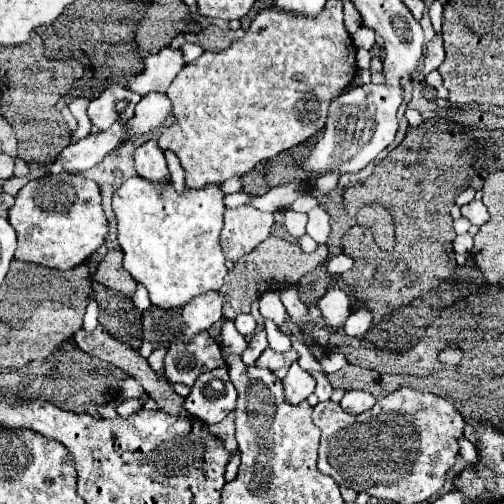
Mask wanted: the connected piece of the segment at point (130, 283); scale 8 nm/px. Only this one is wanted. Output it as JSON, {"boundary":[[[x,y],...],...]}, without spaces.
{"boundary":[[[110,249],[104,255],[104,259],[98,263],[92,279],[106,285],[108,289],[114,289],[114,291],[124,293],[126,297],[132,297],[136,291],[136,281],[122,267],[122,257],[124,255],[120,249]]]}

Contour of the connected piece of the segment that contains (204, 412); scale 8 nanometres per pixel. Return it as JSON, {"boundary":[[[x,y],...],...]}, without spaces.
{"boundary":[[[212,369],[202,373],[192,385],[192,393],[184,399],[184,409],[204,423],[220,423],[236,407],[236,389],[228,379],[228,369]]]}

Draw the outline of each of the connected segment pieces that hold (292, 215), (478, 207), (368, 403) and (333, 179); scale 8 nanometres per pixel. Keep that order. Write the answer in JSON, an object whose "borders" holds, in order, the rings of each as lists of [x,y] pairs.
{"borders":[[[[292,209],[284,211],[284,227],[296,239],[306,233],[306,219],[308,219],[306,213],[296,213]]],[[[474,199],[470,205],[464,205],[462,209],[462,217],[466,217],[472,225],[484,225],[488,219],[490,219],[490,215],[488,215],[488,209],[484,207],[484,203],[482,201],[478,201],[478,199]]],[[[352,389],[348,391],[342,401],[340,401],[340,407],[350,413],[350,415],[358,415],[362,411],[368,411],[372,409],[376,403],[376,399],[370,395],[370,393],[364,393],[364,391],[358,391],[358,389]]],[[[330,173],[319,177],[315,184],[316,190],[320,191],[321,193],[328,193],[332,189],[335,189],[338,186],[340,176],[340,173]]]]}

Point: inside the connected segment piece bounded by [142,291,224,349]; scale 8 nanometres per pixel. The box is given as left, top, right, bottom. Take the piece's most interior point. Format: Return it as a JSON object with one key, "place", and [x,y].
{"place":[160,328]}

